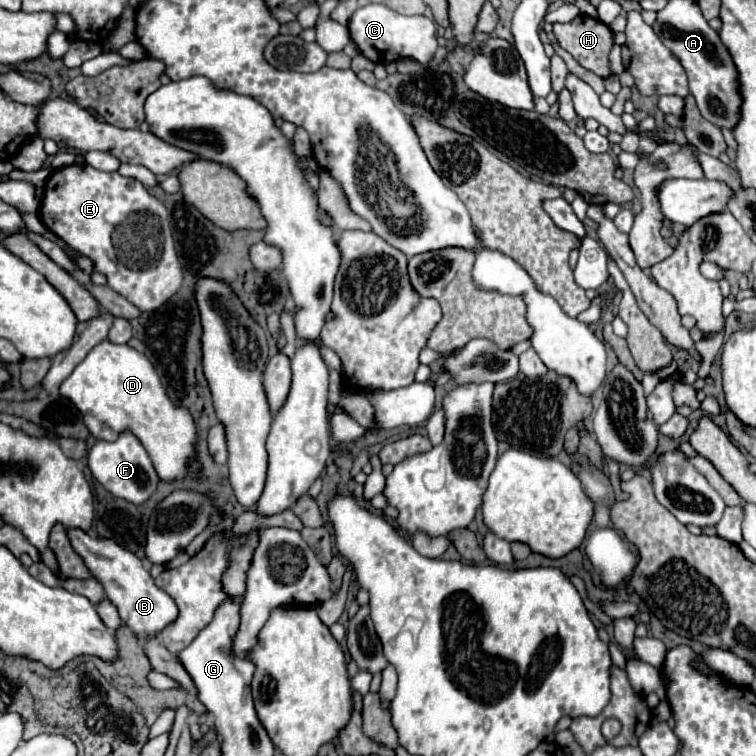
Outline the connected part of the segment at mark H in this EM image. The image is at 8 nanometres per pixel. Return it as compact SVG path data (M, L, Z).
M580 14L572 22L554 24L554 34L560 46L574 56L574 60L600 78L608 78L608 54L614 46L614 32L608 24Z

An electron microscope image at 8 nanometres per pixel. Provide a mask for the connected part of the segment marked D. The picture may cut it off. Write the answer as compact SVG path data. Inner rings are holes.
M102 340L60 384L60 392L84 414L84 424L98 440L114 442L122 430L130 430L150 454L162 482L186 478L186 474L190 474L190 478L202 476L204 468L196 456L194 442L198 442L198 432L192 414L166 398L166 388L158 372L150 366L150 360L134 348Z

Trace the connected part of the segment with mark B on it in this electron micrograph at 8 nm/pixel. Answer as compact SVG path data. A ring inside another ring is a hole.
M70 528L68 538L70 538L70 544L74 546L74 552L86 562L86 568L90 570L90 574L94 578L98 578L98 582L102 584L106 598L118 608L122 622L138 638L156 636L170 622L176 620L178 608L176 608L174 600L162 588L158 588L154 584L154 578L150 576L148 568L134 552L118 546L118 542L114 542L112 538L92 536L90 532L78 530L78 528Z

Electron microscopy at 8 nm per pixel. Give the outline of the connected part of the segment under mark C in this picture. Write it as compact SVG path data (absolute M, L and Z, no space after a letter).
M368 4L358 8L348 22L350 38L358 46L360 54L364 54L374 64L390 64L402 58L410 58L418 64L428 64L438 48L436 22L428 16L402 16L382 4Z

